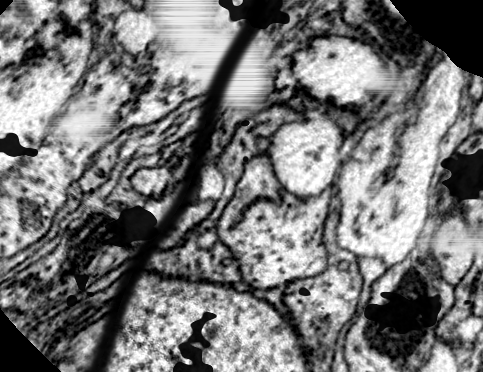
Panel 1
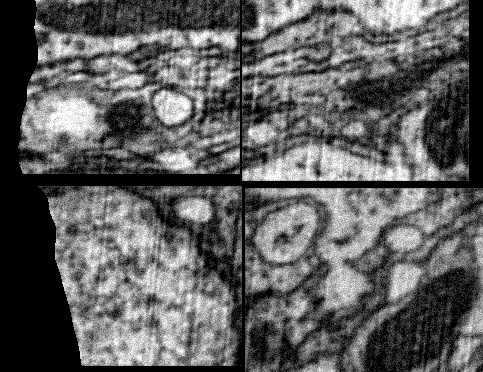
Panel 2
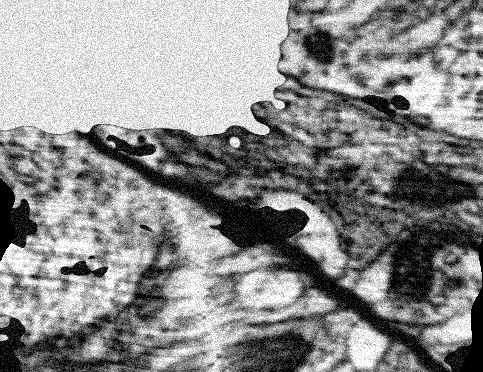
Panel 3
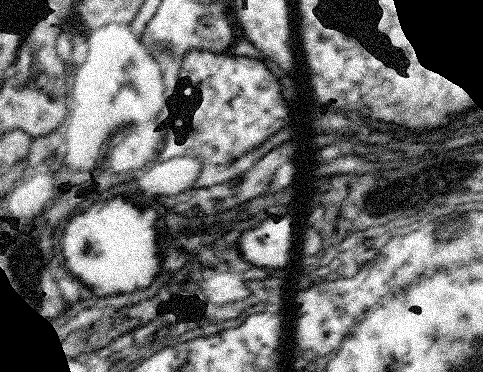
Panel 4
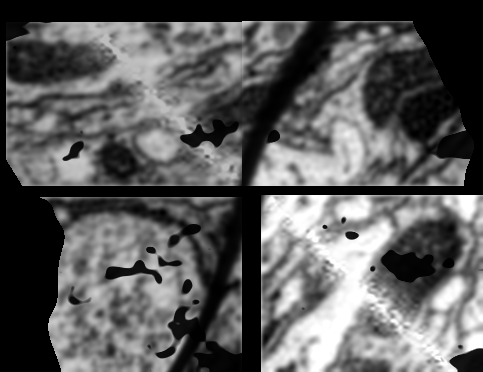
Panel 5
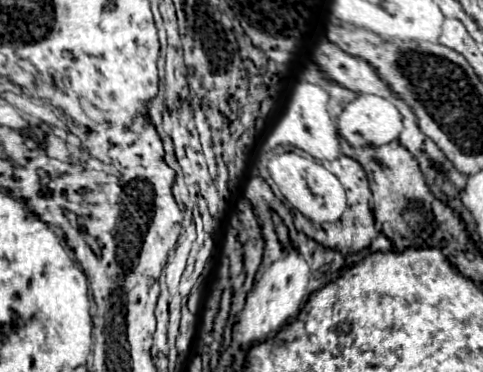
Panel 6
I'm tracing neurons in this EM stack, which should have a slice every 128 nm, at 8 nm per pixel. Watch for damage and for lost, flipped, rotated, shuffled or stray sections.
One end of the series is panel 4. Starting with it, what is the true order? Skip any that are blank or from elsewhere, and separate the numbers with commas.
4, 1, 3, 6, 2, 5

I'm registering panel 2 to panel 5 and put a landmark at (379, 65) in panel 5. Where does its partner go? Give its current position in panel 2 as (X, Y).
(448, 92)

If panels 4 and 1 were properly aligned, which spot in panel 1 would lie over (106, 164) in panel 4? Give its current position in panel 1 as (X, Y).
(387, 147)

